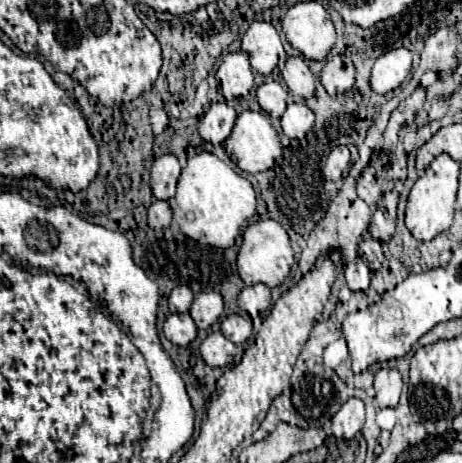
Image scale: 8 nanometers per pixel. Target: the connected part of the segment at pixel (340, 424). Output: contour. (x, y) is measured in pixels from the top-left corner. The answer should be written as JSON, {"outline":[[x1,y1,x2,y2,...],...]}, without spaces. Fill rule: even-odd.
{"outline":[[359,398,347,400,333,416,333,434,337,438,353,438,365,422,365,404]]}

